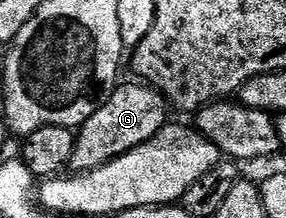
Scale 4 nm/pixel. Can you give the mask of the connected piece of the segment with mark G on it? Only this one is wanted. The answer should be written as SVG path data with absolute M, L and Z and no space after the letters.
M134 83L135 85L120 84L116 88L115 94L104 103L96 113L86 121L84 125L79 126L75 138L75 150L70 168L75 171L90 171L133 151L133 147L141 147L149 139L153 139L163 130L164 125L168 124L167 109L169 102L158 89L146 83Z

